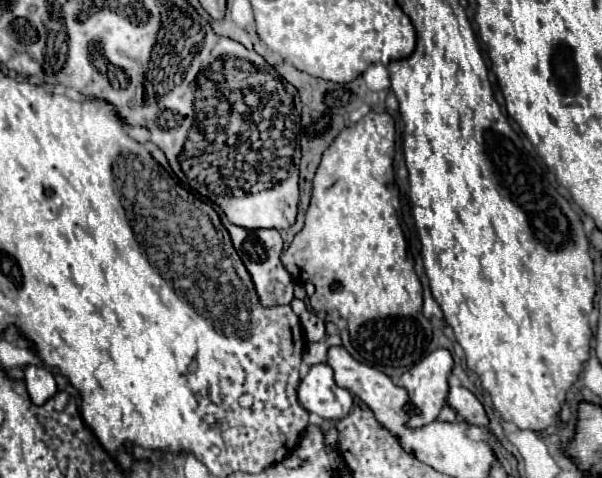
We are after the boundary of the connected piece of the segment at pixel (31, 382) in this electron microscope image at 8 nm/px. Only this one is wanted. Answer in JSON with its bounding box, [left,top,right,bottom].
[24,366,58,406]

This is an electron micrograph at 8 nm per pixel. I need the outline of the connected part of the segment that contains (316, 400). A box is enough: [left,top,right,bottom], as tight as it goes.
[298,364,352,420]

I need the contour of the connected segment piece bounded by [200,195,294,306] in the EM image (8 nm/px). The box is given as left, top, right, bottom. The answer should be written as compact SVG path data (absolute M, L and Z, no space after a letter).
M200 195L200 200L210 203L214 210L218 212L222 224L226 226L226 230L230 232L230 238L232 238L232 244L234 244L234 250L238 252L240 260L244 262L246 270L250 272L252 280L254 280L254 288L258 292L258 298L260 298L260 304L262 306L280 306L280 304L290 304L292 302L292 292L294 292L294 280L290 278L290 274L286 272L286 268L282 266L280 262L280 254L282 254L282 236L278 230L246 230L246 228L240 228L232 222L228 222L226 214L218 208L218 206L209 201L209 199Z

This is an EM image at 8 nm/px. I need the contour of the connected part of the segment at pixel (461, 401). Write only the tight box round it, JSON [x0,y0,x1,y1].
[448,386,488,426]

